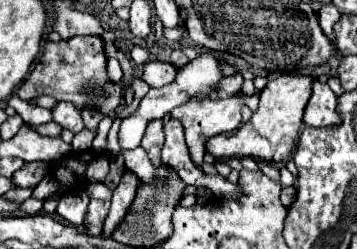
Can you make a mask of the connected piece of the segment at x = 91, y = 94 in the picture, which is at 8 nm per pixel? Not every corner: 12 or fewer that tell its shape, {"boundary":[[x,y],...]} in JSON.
{"boundary":[[97,36],[47,42],[17,90],[103,114],[121,104]]}

